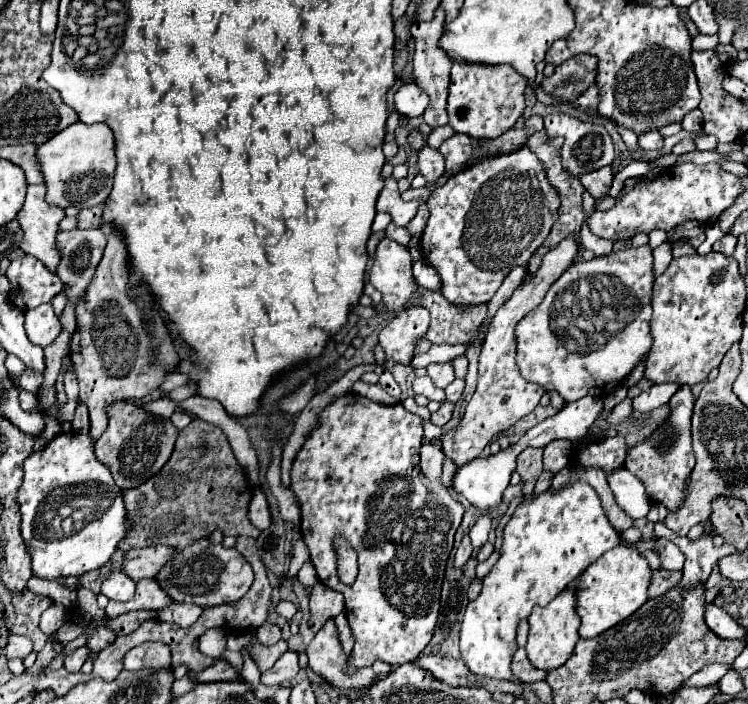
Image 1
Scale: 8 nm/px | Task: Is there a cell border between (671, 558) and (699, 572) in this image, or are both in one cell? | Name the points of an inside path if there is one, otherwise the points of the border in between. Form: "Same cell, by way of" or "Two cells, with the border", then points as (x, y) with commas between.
Two cells, with the border (655, 538), (667, 538), (680, 548), (683, 557), (685, 557), (683, 570)

